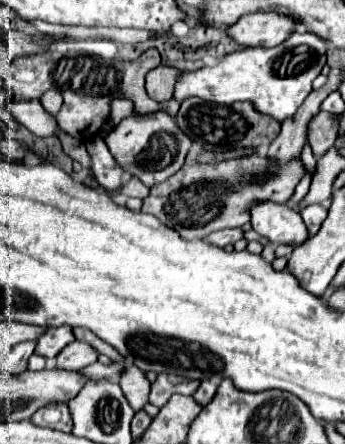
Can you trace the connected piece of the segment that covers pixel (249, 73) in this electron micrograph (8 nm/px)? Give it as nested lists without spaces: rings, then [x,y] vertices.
[[[293,32],[283,44],[275,48],[245,48],[231,52],[213,68],[201,68],[195,72],[185,72],[175,84],[175,100],[185,100],[189,96],[199,96],[201,100],[217,104],[233,104],[249,100],[261,110],[283,122],[293,116],[311,92],[311,82],[321,74],[327,62],[327,42],[313,32],[301,34]]]

